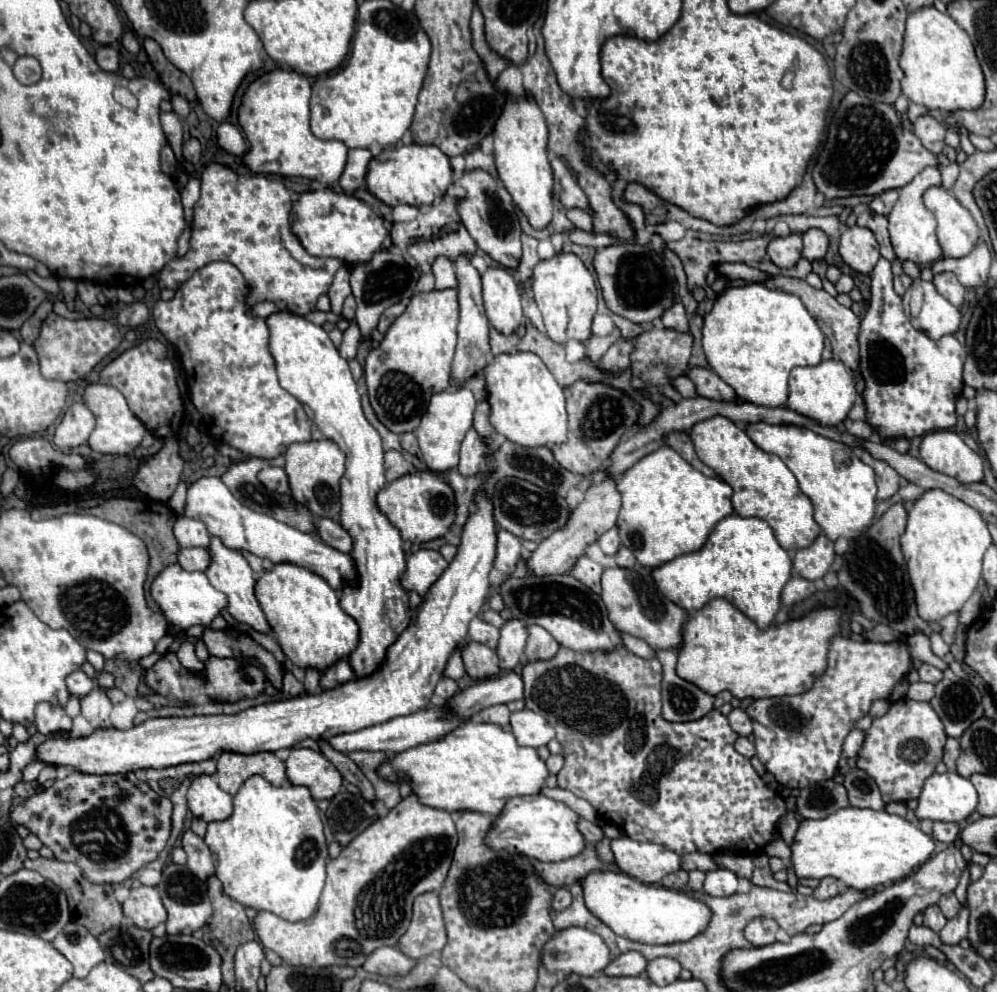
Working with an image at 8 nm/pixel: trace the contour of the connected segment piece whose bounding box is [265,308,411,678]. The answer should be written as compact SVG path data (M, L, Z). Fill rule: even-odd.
M289 308L273 312L265 322L271 332L269 350L275 358L281 388L295 396L323 436L335 440L347 454L347 470L341 482L341 524L355 538L351 556L359 566L359 590L341 590L341 608L359 624L359 644L349 654L349 666L355 678L365 678L383 666L387 648L411 622L409 592L401 586L401 576L407 568L403 540L375 504L375 494L387 482L383 476L381 436L363 414L347 360L341 358L321 326L293 314Z

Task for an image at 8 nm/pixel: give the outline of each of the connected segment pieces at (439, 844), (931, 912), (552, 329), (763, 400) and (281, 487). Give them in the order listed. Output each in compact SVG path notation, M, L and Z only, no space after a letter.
M411 792L395 808L391 808L387 816L379 818L367 830L363 830L363 834L355 836L335 860L329 860L325 890L319 900L319 910L313 918L287 922L273 912L257 912L253 924L263 948L279 954L289 966L361 966L375 948L395 946L399 936L405 934L411 922L411 904L415 896L429 890L439 892L449 872L457 840L459 836L453 816L445 810L421 804L415 792Z
M929 906L925 912L923 912L923 926L927 926L927 928L931 928L933 932L939 932L943 926L945 926L945 922L947 922L947 918L941 914L941 910L939 910L939 906Z
M561 252L549 260L541 260L533 270L531 288L551 340L563 344L567 340L587 340L591 336L591 320L597 312L597 284L579 256Z
M757 282L729 288L703 318L703 348L709 366L735 390L739 400L771 408L787 402L789 372L795 366L821 362L823 338L797 296L767 290Z
M277 466L263 468L259 472L259 480L263 482L263 486L267 490L273 490L273 492L279 492L279 494L289 492L289 478L287 478L283 468L277 468Z

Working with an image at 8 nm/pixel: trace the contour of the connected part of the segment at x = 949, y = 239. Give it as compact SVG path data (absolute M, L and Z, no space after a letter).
M931 186L923 194L923 202L925 208L937 218L937 238L943 248L943 256L967 256L979 240L979 228L969 210L963 208L943 186Z

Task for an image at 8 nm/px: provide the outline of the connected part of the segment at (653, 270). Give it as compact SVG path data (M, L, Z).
M613 244L597 250L595 270L603 298L613 314L641 324L659 318L667 306L673 306L673 286L663 264L663 256L655 250L639 244Z

